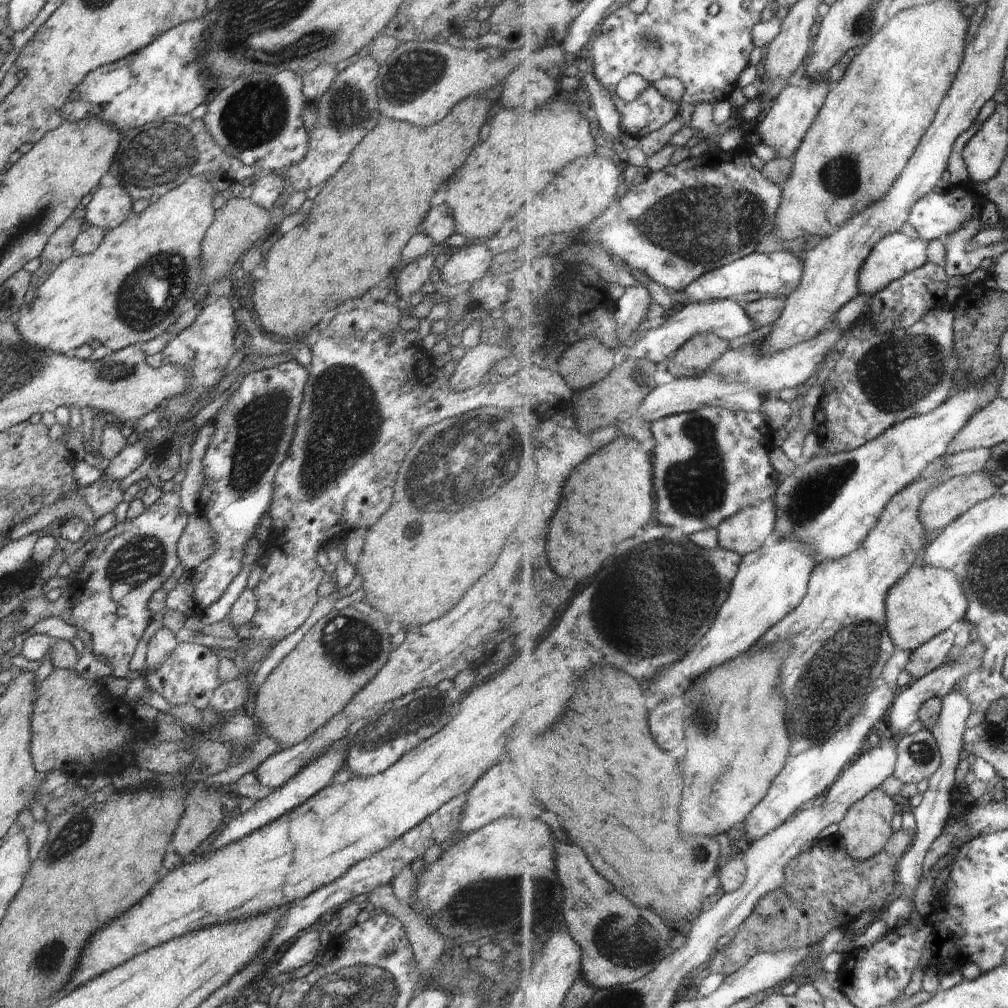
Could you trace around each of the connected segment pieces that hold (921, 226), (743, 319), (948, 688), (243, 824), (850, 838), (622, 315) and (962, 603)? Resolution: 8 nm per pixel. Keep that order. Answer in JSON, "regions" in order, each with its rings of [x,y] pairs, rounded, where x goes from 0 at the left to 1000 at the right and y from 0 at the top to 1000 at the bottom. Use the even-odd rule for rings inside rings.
{"regions":[[[[951,185],[939,191],[924,190],[917,194],[907,206],[902,221],[912,230],[914,236],[925,240],[926,238],[943,235],[948,230],[952,230],[962,218],[971,216],[974,211],[968,206],[969,197],[960,190],[958,187],[952,188]]],[[[730,297],[720,298],[704,298],[704,300],[684,301],[683,306],[679,305],[672,310],[653,327],[643,327],[640,335],[633,337],[631,343],[624,339],[622,344],[629,344],[629,354],[642,356],[644,359],[661,359],[668,356],[673,348],[689,333],[706,329],[712,331],[718,337],[726,337],[728,335],[739,332],[752,332],[756,323],[742,312],[739,302],[734,302]]],[[[974,637],[964,638],[950,653],[946,653],[942,657],[938,656],[931,665],[923,667],[915,675],[910,675],[908,678],[903,678],[900,682],[894,684],[880,711],[880,716],[883,718],[883,726],[881,727],[883,729],[890,729],[892,726],[897,726],[896,728],[900,729],[901,722],[910,714],[914,714],[913,705],[917,698],[924,692],[931,690],[936,692],[940,687],[944,688],[954,673],[964,669],[968,663],[972,663],[976,649],[978,649],[978,641]]],[[[335,735],[325,746],[318,748],[317,752],[308,756],[302,764],[298,764],[292,772],[286,774],[280,782],[271,783],[264,792],[255,793],[254,798],[246,806],[241,806],[234,812],[225,812],[221,822],[218,823],[218,827],[210,835],[211,843],[218,843],[218,841],[222,841],[222,839],[226,839],[230,835],[236,835],[238,831],[242,831],[242,829],[246,829],[246,827],[250,827],[254,823],[258,823],[260,819],[264,819],[264,817],[272,815],[274,812],[278,812],[280,808],[296,802],[306,792],[310,792],[314,786],[323,782],[329,776],[331,768],[342,758],[341,750],[343,750],[343,742],[341,742],[340,735]]],[[[875,780],[869,782],[867,786],[863,786],[857,794],[843,802],[843,808],[833,817],[833,826],[839,833],[841,845],[845,851],[861,853],[879,843],[880,835],[887,826],[885,813],[891,808],[889,801],[889,794]]],[[[642,282],[622,285],[620,292],[613,299],[612,320],[615,325],[619,321],[638,321],[637,323],[647,321],[645,318],[643,319],[643,310],[649,300]]],[[[910,560],[881,589],[881,621],[888,645],[907,646],[917,641],[948,617],[958,615],[960,606],[960,592],[945,565]]]]}

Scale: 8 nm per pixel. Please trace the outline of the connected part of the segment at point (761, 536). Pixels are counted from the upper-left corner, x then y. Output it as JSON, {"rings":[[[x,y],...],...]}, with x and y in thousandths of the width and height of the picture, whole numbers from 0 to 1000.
{"rings":[[[762,496],[756,502],[742,502],[713,522],[713,540],[716,541],[716,544],[733,548],[737,553],[744,548],[752,548],[754,544],[767,535],[770,516],[772,516],[772,512],[770,512],[769,497]]]}

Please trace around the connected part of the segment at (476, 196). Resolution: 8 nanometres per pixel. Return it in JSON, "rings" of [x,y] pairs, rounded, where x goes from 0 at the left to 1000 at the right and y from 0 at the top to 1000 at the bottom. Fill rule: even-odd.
{"rings":[[[544,101],[534,108],[523,108],[493,103],[485,120],[488,121],[486,135],[462,157],[460,167],[456,169],[458,179],[448,179],[442,194],[451,230],[460,232],[465,240],[481,239],[500,230],[522,196],[530,198],[536,187],[548,183],[552,173],[565,161],[591,151],[585,127],[590,124],[577,115],[577,109],[572,105],[563,109],[558,101]]]}

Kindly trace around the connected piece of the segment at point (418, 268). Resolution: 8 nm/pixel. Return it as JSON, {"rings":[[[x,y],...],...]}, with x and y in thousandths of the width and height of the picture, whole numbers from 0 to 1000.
{"rings":[[[425,251],[423,254],[412,256],[394,272],[393,289],[402,296],[412,294],[422,288],[423,282],[427,279],[428,270],[431,267],[432,254]]]}

